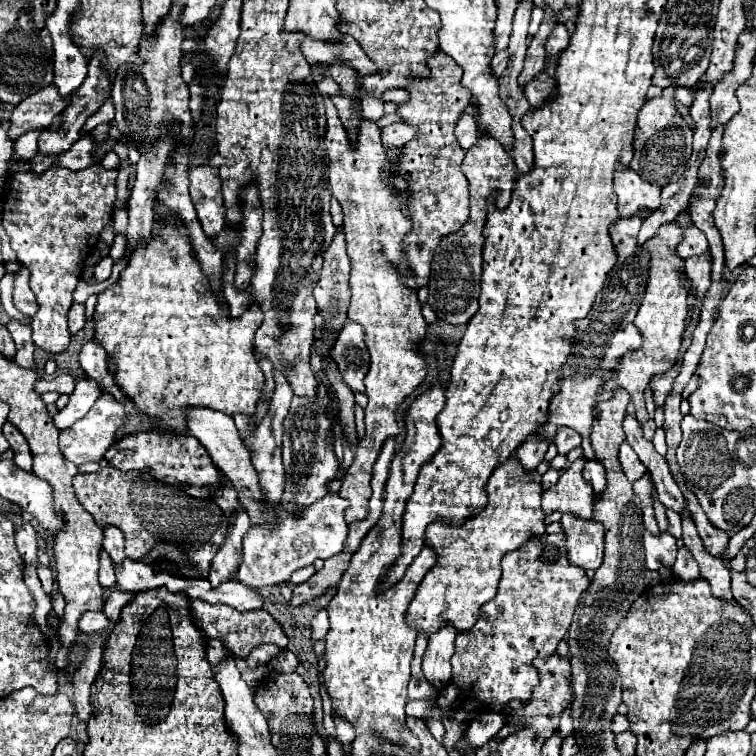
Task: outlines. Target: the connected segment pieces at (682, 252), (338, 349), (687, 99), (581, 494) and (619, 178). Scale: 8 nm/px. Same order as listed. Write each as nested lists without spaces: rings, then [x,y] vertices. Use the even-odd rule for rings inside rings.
[[[680,217],[680,221],[684,221],[684,225],[688,225],[688,231],[684,229],[684,241],[680,241],[680,245],[676,247],[676,253],[682,259],[688,259],[692,255],[704,255],[708,251],[706,235],[692,225],[690,217]]]
[[[348,321],[340,333],[340,337],[336,339],[334,347],[332,347],[332,359],[338,365],[338,371],[342,375],[342,379],[346,381],[346,385],[354,391],[364,391],[364,377],[368,373],[368,349],[364,347],[364,331],[358,323]]]
[[[677,87],[675,90],[675,98],[684,106],[690,107],[694,101],[692,87]]]
[[[578,459],[570,465],[570,469],[560,473],[560,479],[554,487],[544,491],[542,509],[544,513],[572,513],[580,519],[592,519],[592,499],[594,489],[588,481],[582,479],[584,459]]]
[[[632,169],[618,171],[614,177],[614,193],[618,197],[620,217],[640,213],[640,217],[646,219],[660,205],[660,187],[642,181]]]

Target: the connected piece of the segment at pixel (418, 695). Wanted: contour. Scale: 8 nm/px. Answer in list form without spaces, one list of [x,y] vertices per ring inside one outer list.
[[[418,635],[416,639],[416,651],[414,651],[414,659],[412,659],[412,679],[408,683],[408,697],[410,699],[426,699],[426,697],[432,697],[436,691],[428,685],[428,681],[424,681],[424,675],[422,675],[422,655],[426,651],[426,643],[428,639],[424,639],[424,635]]]

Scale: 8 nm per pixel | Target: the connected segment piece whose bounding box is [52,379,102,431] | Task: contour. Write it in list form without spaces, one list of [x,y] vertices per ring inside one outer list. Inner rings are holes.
[[[80,379],[76,383],[74,393],[70,395],[68,405],[52,417],[56,429],[62,431],[62,429],[72,427],[78,419],[82,419],[88,413],[88,409],[96,403],[96,399],[100,395],[102,395],[102,391],[100,391],[100,387],[98,387],[96,381],[92,381],[92,379]]]

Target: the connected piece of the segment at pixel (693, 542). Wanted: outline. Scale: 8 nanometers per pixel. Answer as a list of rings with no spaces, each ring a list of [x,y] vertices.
[[[688,511],[682,513],[682,527],[684,527],[684,535],[682,535],[682,541],[684,541],[684,547],[690,549],[692,557],[696,559],[698,567],[700,567],[700,577],[704,577],[704,581],[710,583],[710,589],[712,589],[712,595],[718,597],[718,599],[724,599],[728,603],[734,603],[734,597],[730,593],[730,569],[716,557],[712,557],[702,541],[700,541],[700,535],[696,533],[696,525],[692,521],[692,517],[688,515]]]

